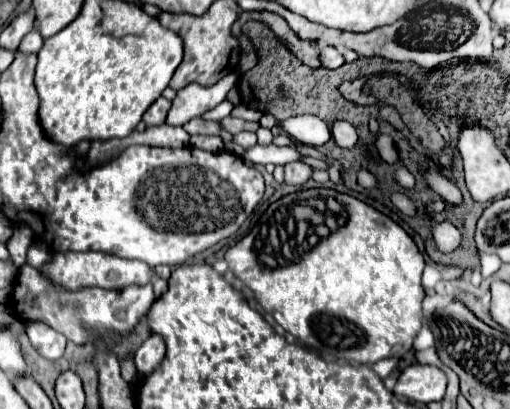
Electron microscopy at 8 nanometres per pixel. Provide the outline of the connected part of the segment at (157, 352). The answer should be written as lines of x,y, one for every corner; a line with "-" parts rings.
149,336
149,340
143,342
143,346
135,352
135,366
141,376
153,374
153,370
161,364
165,358
165,344
159,336

